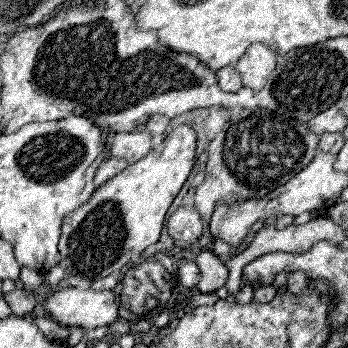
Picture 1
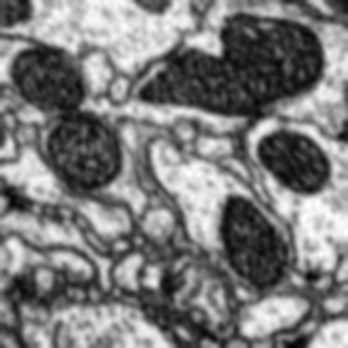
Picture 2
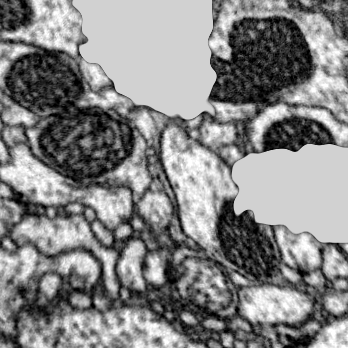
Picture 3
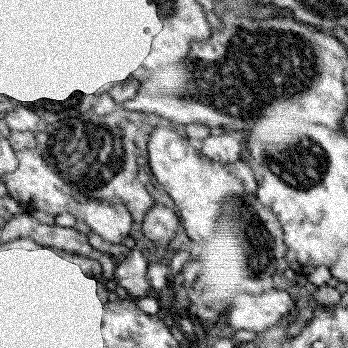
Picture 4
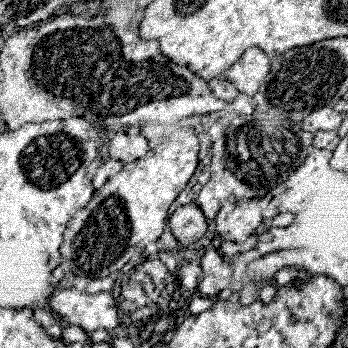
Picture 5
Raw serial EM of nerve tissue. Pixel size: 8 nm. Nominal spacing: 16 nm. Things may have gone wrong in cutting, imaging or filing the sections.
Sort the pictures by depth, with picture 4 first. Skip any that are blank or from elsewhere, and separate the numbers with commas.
4, 5, 1, 2, 3

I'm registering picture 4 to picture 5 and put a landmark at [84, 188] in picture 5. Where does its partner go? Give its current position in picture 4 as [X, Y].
[263, 188]

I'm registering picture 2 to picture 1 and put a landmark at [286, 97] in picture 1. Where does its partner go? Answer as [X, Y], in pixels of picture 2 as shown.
[70, 98]

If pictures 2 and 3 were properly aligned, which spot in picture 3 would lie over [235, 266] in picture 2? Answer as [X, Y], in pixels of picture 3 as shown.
[230, 259]

